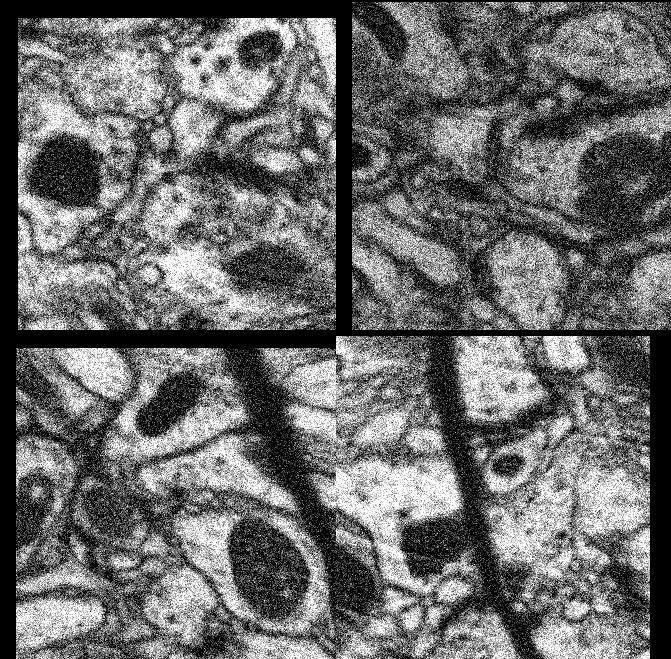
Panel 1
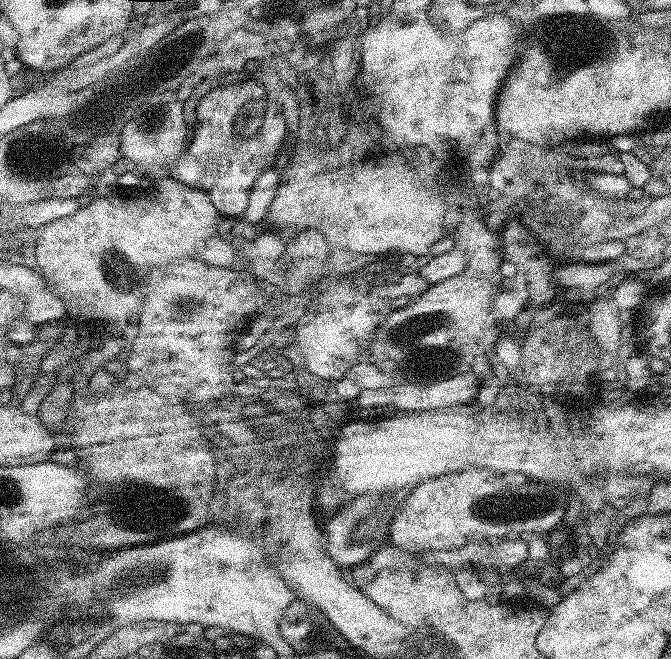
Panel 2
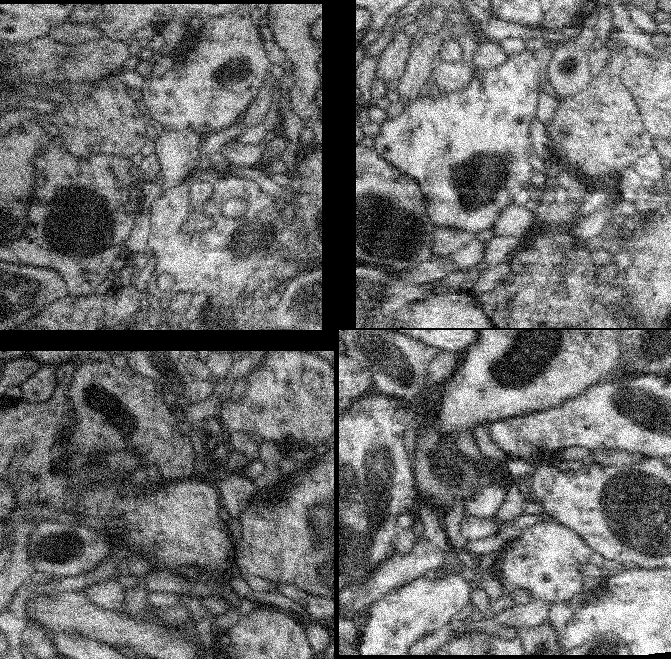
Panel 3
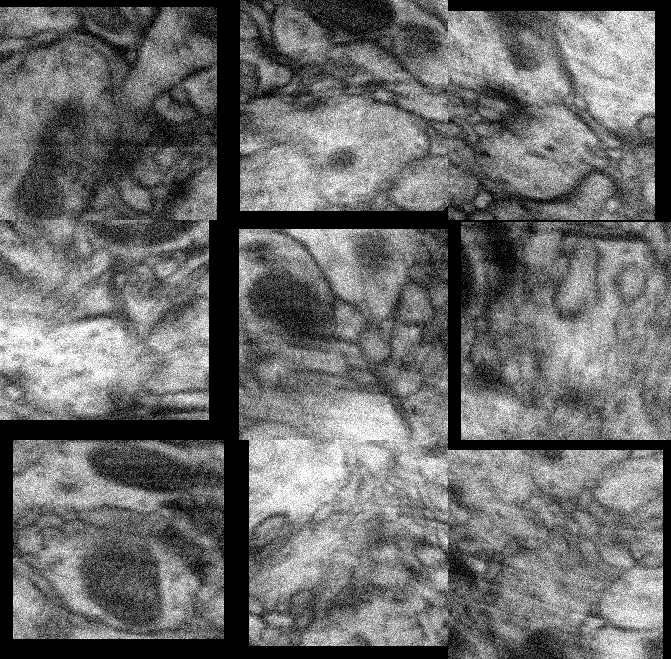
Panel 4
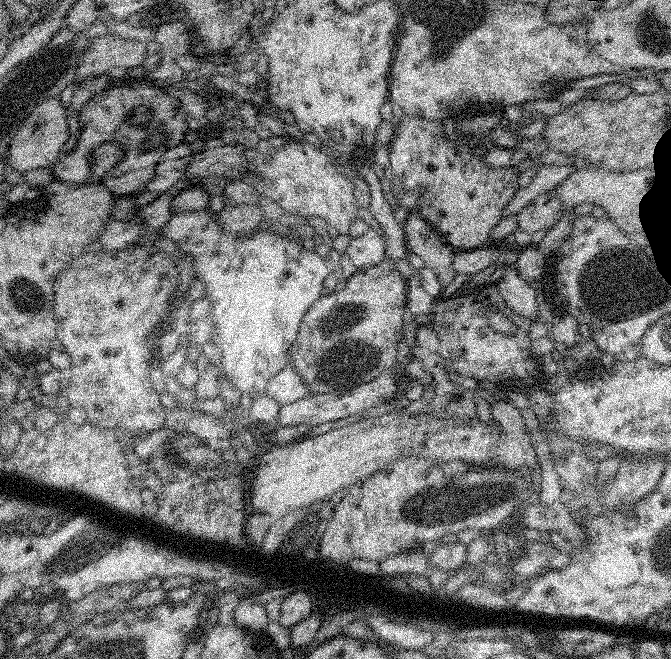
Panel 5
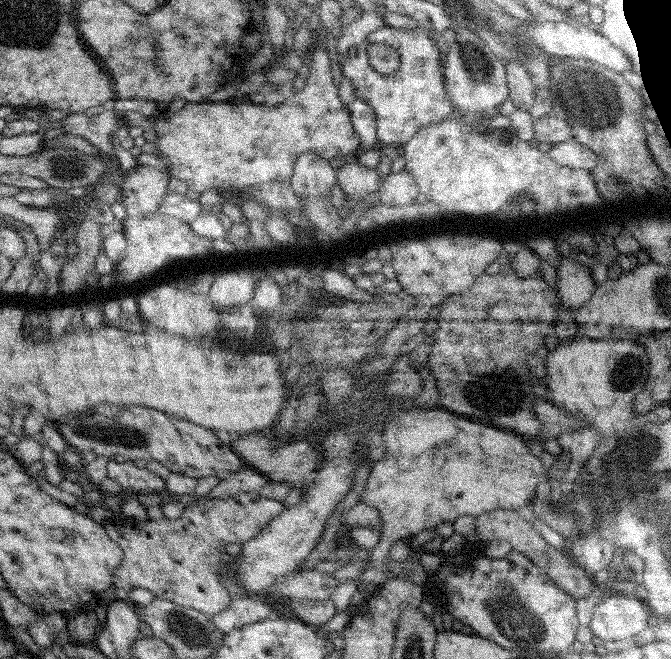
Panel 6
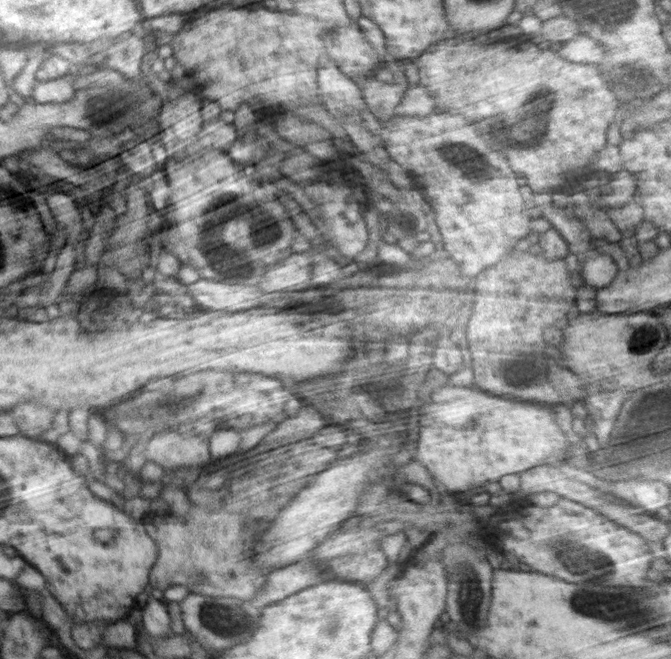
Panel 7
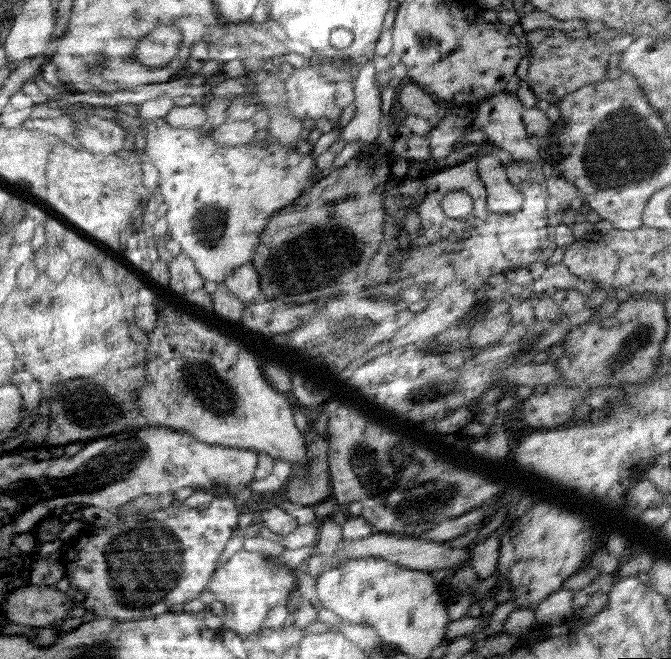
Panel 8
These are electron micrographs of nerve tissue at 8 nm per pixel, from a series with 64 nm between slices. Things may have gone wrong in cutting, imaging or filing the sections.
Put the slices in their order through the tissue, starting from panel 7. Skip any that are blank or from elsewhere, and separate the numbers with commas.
7, 6, 2, 5, 4, 8, 3, 1

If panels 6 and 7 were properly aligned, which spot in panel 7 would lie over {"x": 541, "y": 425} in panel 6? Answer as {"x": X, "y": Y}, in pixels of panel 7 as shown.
{"x": 566, "y": 392}

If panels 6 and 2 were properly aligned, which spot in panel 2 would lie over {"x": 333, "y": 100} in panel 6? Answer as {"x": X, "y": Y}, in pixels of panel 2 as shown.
{"x": 292, "y": 168}

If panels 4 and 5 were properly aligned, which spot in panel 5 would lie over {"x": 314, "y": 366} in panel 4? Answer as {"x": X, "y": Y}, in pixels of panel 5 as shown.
{"x": 336, "y": 415}

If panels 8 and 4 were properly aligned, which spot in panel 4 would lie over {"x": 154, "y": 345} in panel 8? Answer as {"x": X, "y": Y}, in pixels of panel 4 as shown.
{"x": 482, "y": 604}

